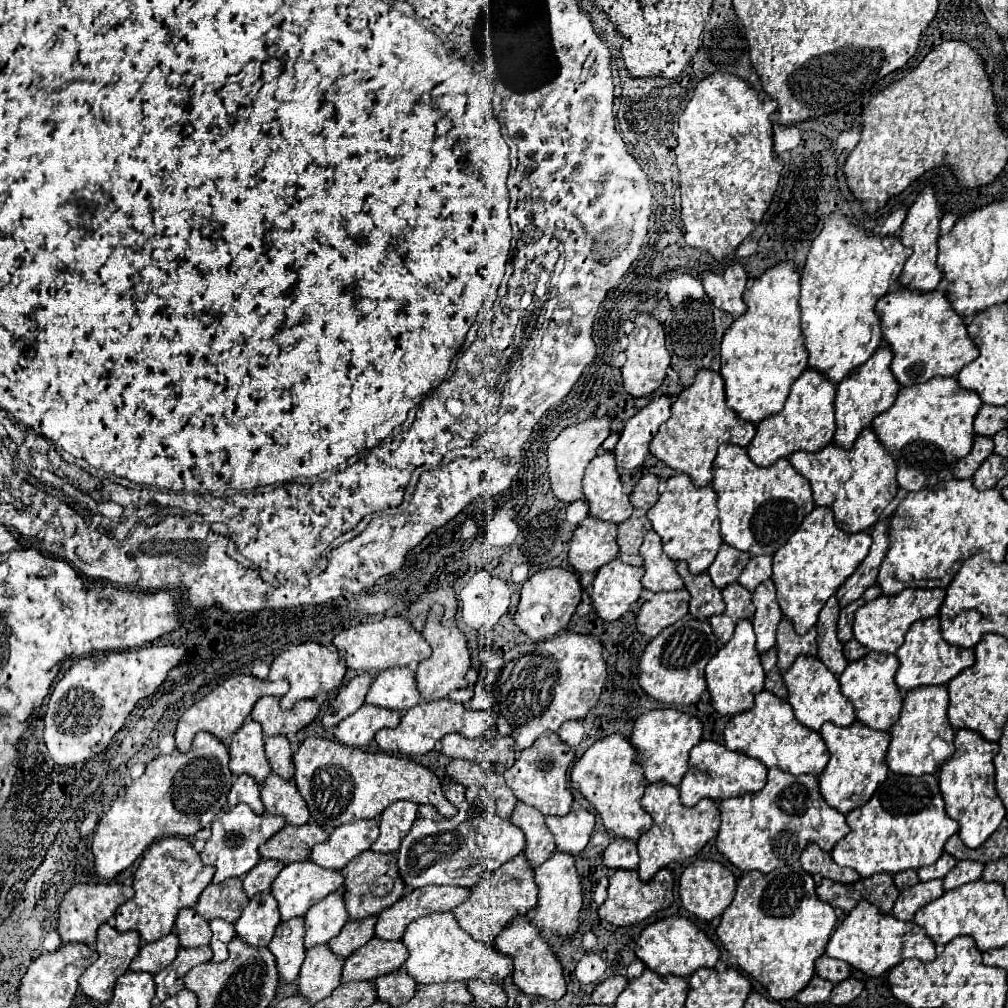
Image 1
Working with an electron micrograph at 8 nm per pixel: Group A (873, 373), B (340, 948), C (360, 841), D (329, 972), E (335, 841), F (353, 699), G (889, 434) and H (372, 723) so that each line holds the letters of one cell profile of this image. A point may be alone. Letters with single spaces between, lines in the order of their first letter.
A
B
C E
D
F
G
H

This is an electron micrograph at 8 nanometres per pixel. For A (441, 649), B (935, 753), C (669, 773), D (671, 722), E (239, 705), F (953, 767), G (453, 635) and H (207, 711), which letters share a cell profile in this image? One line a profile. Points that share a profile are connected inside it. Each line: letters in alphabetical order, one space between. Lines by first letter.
A G
B
C D
E H
F

